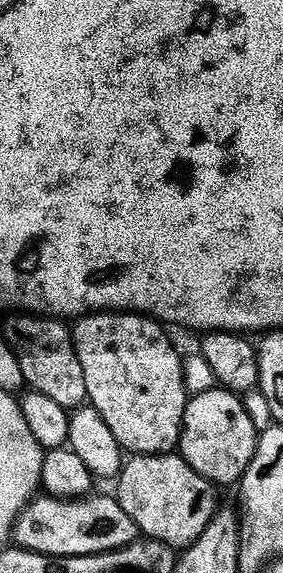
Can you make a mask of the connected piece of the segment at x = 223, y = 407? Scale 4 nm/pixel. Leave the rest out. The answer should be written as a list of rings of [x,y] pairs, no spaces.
[[[218,391],[201,392],[187,403],[182,423],[180,455],[190,463],[192,470],[196,470],[196,474],[216,486],[237,485],[256,454],[260,432],[255,428],[254,419],[245,403],[241,399],[238,401],[233,391]]]

